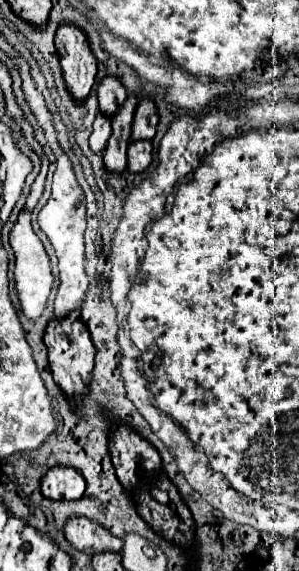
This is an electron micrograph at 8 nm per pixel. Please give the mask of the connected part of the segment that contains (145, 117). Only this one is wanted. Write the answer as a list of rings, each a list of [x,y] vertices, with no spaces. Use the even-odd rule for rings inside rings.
[[[143,99],[137,105],[135,117],[133,117],[133,129],[131,129],[131,141],[141,141],[141,139],[153,139],[155,137],[155,127],[157,127],[157,111],[151,99]]]

